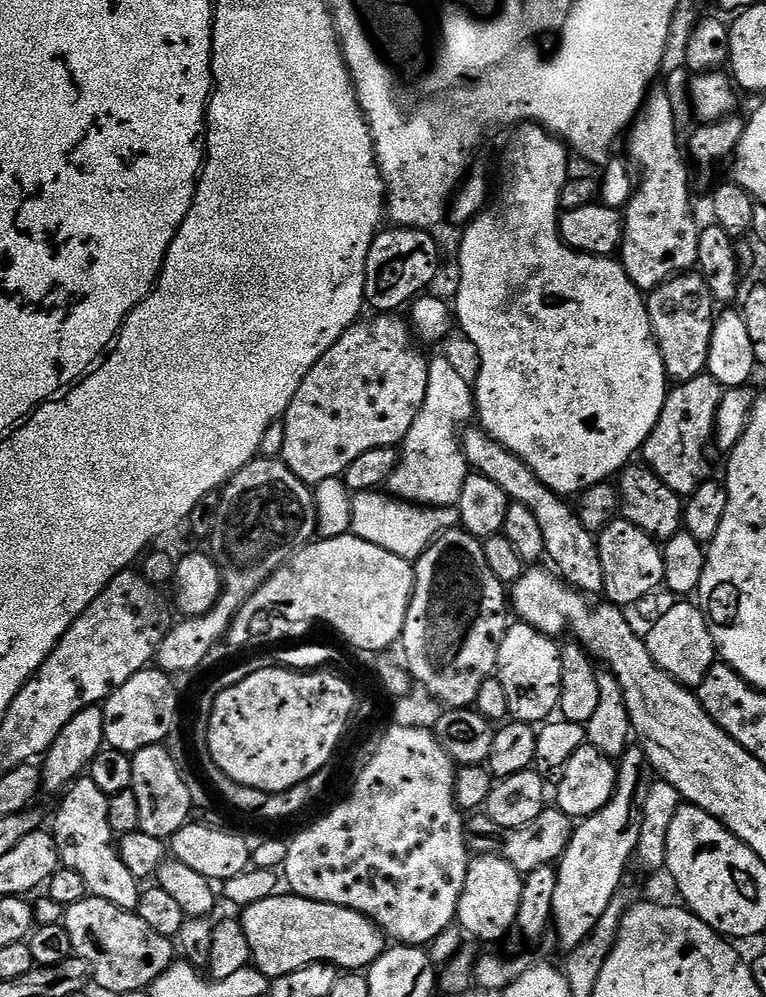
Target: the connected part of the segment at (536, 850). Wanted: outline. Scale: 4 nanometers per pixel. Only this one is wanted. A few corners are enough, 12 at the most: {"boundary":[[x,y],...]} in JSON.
{"boundary":[[544,807],[521,828],[486,814],[466,824],[469,853],[521,874],[555,865],[570,820]]}

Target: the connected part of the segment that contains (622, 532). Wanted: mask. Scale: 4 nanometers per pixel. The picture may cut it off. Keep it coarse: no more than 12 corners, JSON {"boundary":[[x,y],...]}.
{"boundary":[[615,518],[598,533],[607,603],[664,583],[661,545]]}

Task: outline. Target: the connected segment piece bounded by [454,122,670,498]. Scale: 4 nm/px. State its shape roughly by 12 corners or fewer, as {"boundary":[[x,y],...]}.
{"boundary":[[524,122],[463,229],[479,427],[575,497],[670,391],[645,293],[575,252]]}

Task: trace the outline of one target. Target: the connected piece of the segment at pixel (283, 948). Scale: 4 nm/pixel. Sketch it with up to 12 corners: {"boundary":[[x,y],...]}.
{"boundary":[[287,895],[238,916],[270,981],[311,964],[367,970],[370,917]]}

